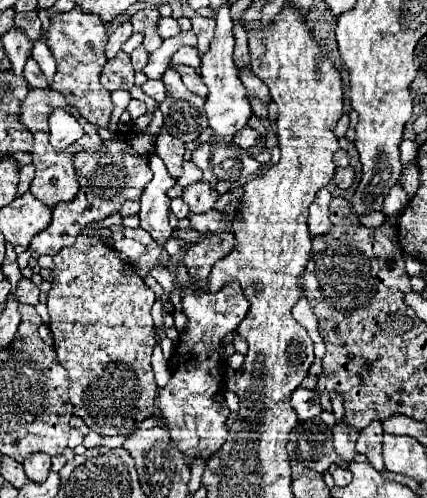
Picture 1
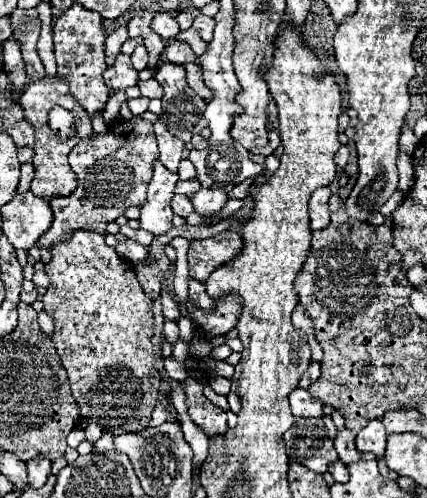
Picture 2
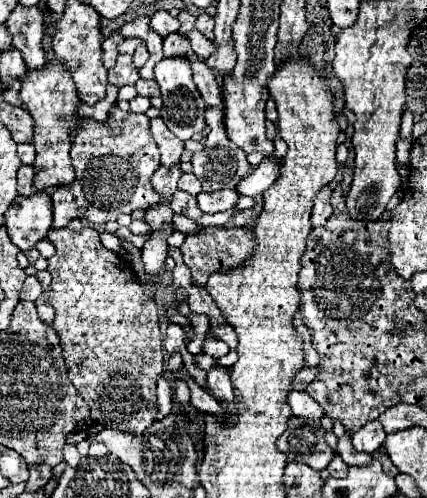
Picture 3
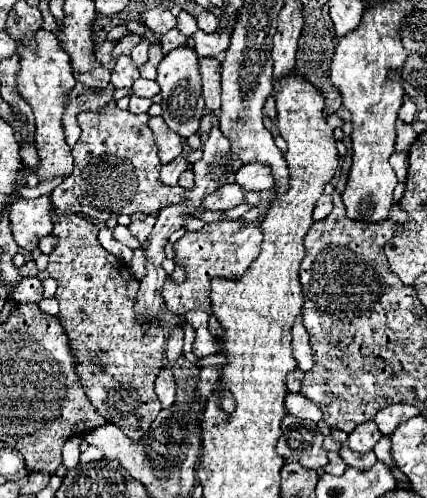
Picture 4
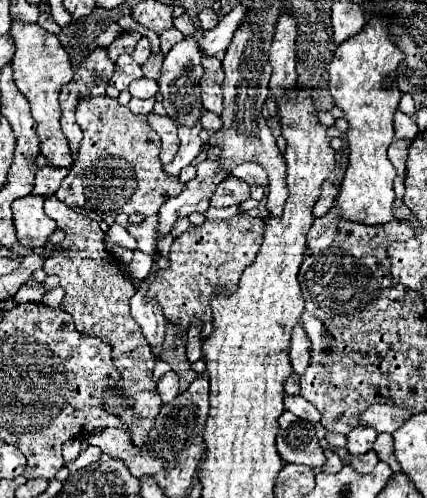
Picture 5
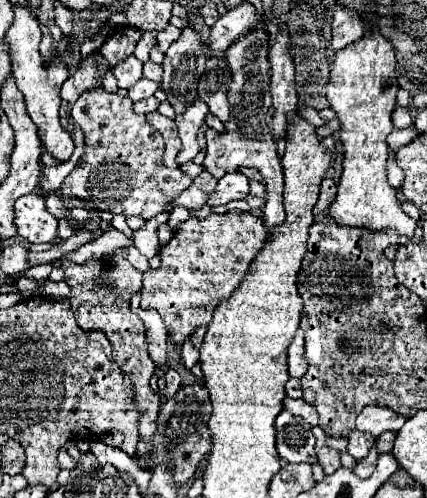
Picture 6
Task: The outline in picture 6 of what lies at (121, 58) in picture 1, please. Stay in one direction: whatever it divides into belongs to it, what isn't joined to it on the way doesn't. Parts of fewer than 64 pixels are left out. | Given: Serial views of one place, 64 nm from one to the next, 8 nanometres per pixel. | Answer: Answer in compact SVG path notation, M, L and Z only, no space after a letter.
M128 56L112 68L112 74L118 82L118 88L130 88L136 80L142 78L142 62L136 60L136 56Z

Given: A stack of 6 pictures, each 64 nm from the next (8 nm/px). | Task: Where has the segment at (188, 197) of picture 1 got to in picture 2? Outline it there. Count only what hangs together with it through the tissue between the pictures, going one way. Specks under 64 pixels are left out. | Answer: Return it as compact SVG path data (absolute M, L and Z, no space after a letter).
M200 188L198 192L190 194L190 200L194 204L194 210L202 216L212 216L216 214L220 208L226 206L226 192L224 190L208 190L208 188Z

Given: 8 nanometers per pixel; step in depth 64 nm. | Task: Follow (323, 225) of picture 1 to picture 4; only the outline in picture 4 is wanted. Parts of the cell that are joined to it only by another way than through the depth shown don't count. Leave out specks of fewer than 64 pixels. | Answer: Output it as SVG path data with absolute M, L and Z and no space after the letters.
M326 184L326 186L324 186L324 192L322 192L322 196L318 198L316 208L314 208L314 222L324 220L324 218L332 212L332 192L334 192L334 186L332 186L332 184Z

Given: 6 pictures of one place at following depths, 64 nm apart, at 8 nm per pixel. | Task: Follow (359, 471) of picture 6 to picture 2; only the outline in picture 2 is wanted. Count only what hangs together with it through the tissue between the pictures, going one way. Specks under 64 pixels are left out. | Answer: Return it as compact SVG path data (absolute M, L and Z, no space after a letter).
M350 430L336 432L334 446L336 446L336 452L340 456L340 462L344 462L344 464L360 460L360 452L354 448L354 438L356 438L356 434Z

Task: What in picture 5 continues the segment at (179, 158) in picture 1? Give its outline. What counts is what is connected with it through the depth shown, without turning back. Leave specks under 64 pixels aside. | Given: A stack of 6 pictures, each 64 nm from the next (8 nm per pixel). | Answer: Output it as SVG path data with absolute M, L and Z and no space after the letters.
M148 114L148 122L154 128L154 132L162 140L162 150L160 150L160 160L162 164L170 164L174 154L178 152L178 134L176 134L176 124L166 118L166 116L156 116Z

